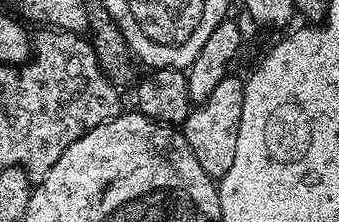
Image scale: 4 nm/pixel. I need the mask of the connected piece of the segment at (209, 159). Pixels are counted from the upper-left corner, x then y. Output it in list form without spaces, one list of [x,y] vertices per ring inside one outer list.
[[[228,75],[224,79],[220,79],[216,91],[212,91],[212,95],[208,95],[206,101],[197,102],[191,108],[186,122],[180,127],[188,147],[192,147],[192,155],[196,155],[196,160],[200,162],[200,167],[204,167],[206,174],[215,179],[228,175],[229,169],[234,165],[232,158],[236,155],[236,139],[240,135],[240,115],[244,115],[244,91],[246,86],[241,76],[239,78],[234,76]]]

